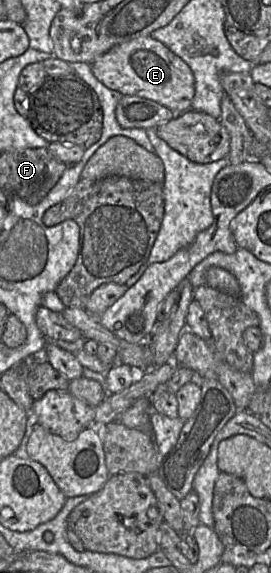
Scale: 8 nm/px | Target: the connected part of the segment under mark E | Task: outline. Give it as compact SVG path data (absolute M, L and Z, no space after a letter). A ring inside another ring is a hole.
M150 36L117 45L90 66L94 76L111 90L153 100L175 114L191 109L195 94L195 80L191 69L164 44Z

